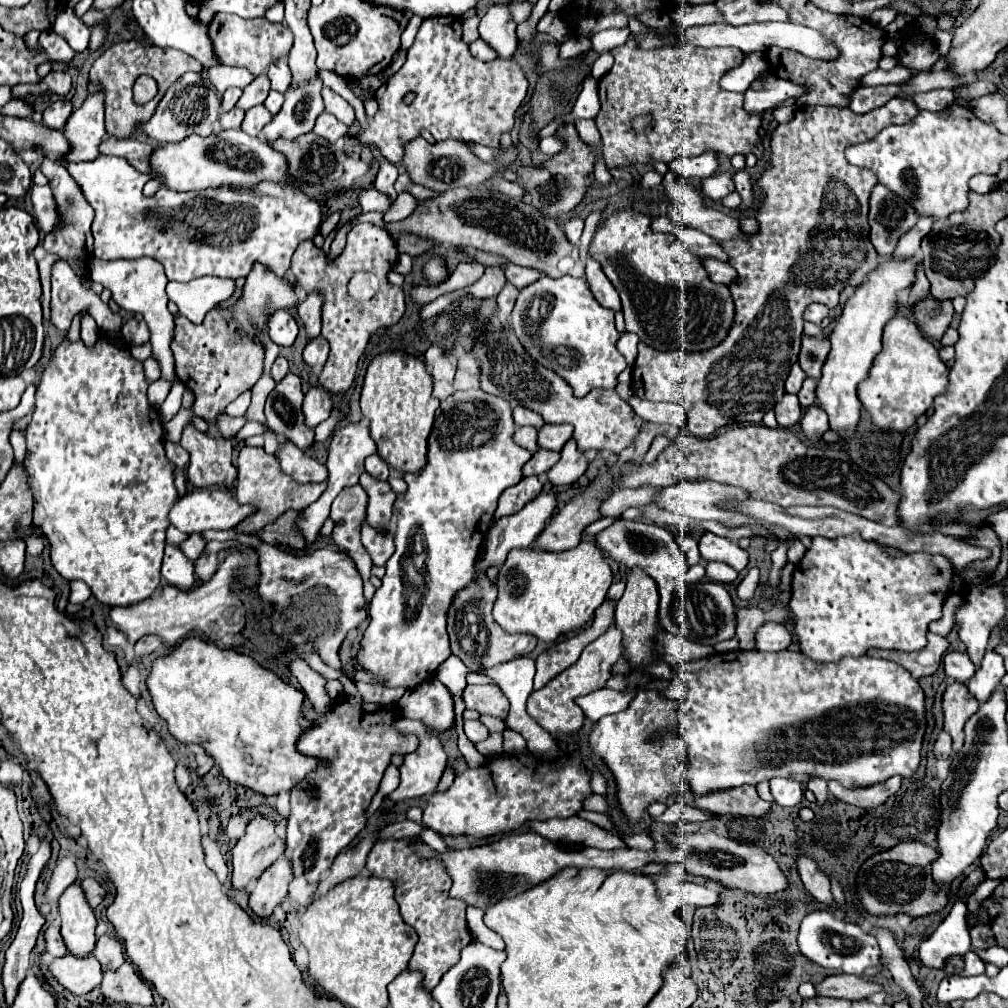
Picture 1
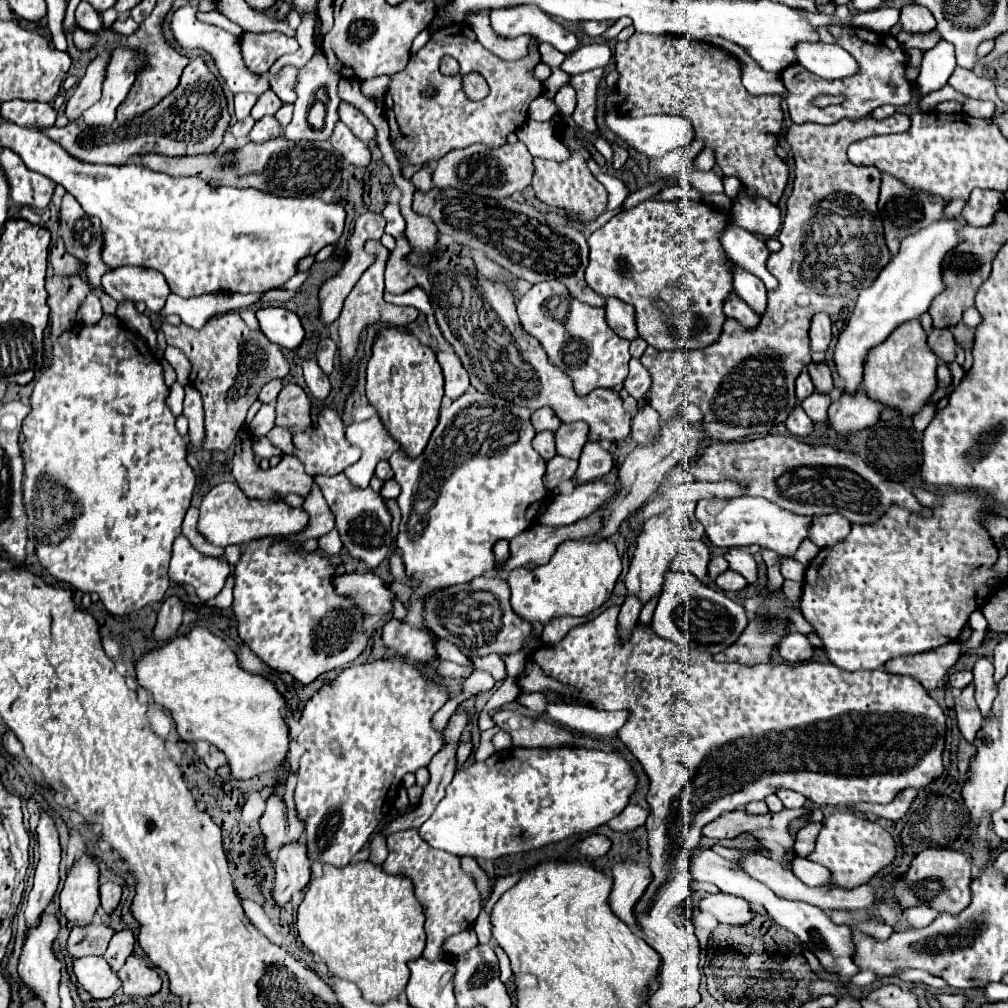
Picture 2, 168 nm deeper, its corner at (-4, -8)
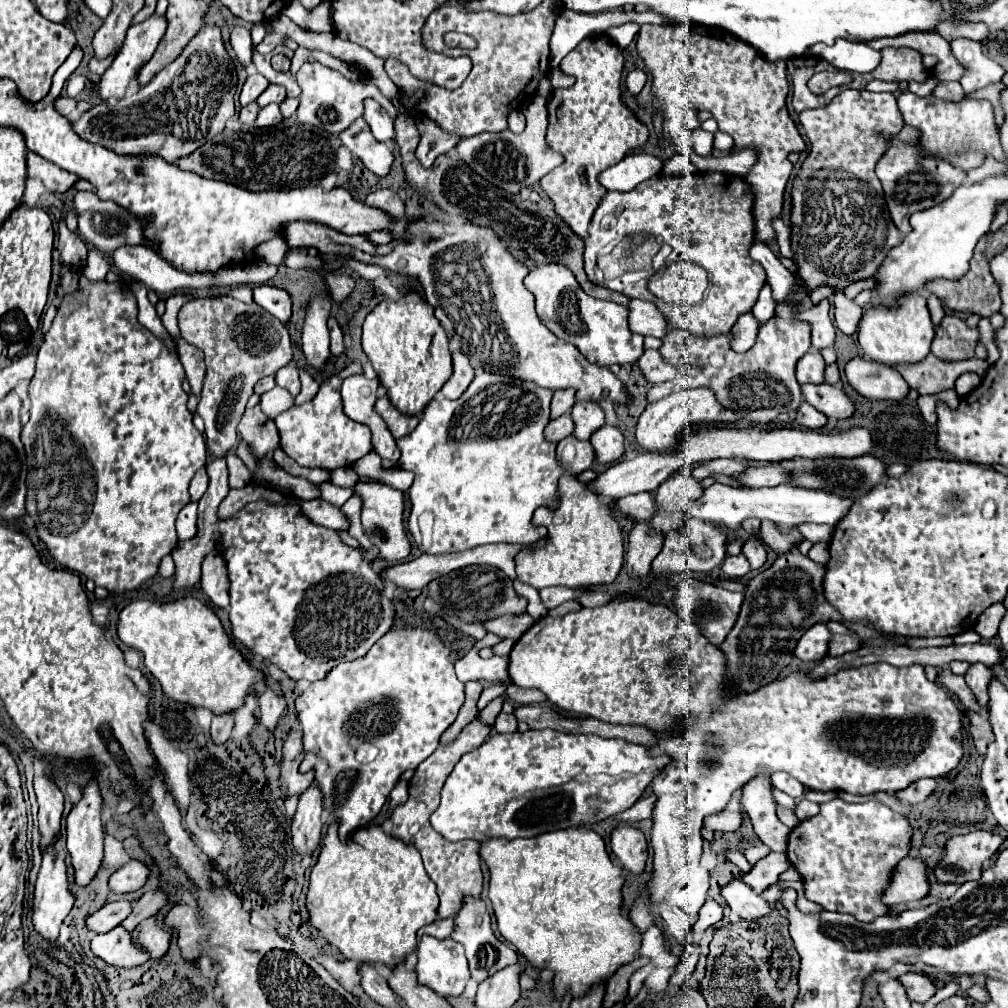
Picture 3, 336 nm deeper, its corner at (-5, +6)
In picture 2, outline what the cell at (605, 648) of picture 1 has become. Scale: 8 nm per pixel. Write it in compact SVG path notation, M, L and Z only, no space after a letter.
M627 596L625 598L625 602L621 606L621 612L619 612L619 618L617 618L621 642L625 642L629 638L629 634L631 634L631 630L637 626L637 618L639 618L641 608L643 606L641 606L639 598L635 598L635 596Z

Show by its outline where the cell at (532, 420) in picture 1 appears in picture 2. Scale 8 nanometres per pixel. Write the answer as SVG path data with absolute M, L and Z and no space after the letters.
M539 408L531 414L531 424L535 426L535 432L541 432L541 430L557 430L561 426L559 418L553 414L551 408Z

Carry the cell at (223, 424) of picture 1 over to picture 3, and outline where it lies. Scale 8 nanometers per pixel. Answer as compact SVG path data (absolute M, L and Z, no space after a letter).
M274 386L272 390L268 390L268 392L262 396L260 406L262 406L262 412L264 412L266 416L276 418L280 412L284 412L284 410L288 410L288 408L294 406L294 396L292 396L288 390L284 390L284 388L280 388L280 386Z

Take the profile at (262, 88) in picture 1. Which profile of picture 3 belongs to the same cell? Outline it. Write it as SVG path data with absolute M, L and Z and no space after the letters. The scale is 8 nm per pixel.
M270 84L270 86L266 88L266 92L264 92L256 102L258 102L258 106L260 106L260 108L264 108L264 106L268 106L268 104L272 104L272 102L280 104L284 98L286 98L286 90L284 90L282 86Z

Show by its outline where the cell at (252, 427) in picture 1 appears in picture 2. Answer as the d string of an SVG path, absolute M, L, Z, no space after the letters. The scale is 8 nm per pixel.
M275 428L275 430L271 430L271 434L267 434L267 440L269 440L275 448L279 448L283 454L295 456L295 444L293 444L293 436L291 436L289 430L285 430L285 428Z

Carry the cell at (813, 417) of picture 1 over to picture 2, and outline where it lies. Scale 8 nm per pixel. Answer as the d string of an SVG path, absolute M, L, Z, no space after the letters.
M861 386L855 396L841 394L841 398L829 406L827 424L837 434L855 434L859 430L871 428L877 422L881 410L883 406L869 400Z

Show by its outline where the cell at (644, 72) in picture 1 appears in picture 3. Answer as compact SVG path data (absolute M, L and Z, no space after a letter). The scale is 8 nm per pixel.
M642 24L638 32L636 48L646 64L646 70L654 76L652 92L660 100L660 104L672 104L672 102L678 106L694 104L698 110L710 110L714 120L718 122L720 132L726 132L734 138L736 150L740 146L756 146L758 162L754 170L746 176L746 182L752 186L752 192L756 196L754 200L756 238L760 238L762 244L770 246L770 242L776 236L772 228L772 220L782 218L784 188L792 174L792 162L788 162L788 154L806 150L806 144L786 108L786 96L788 96L786 62L764 60L764 56L760 56L756 48L752 48L750 44L744 44L730 32L720 30L720 28L704 28L700 24L678 24L678 26L676 24L670 24L670 26Z

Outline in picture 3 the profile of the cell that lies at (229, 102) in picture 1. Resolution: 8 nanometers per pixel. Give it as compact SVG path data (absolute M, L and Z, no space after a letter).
M252 72L252 74L248 76L242 92L240 92L240 104L242 104L242 106L248 106L250 102L254 102L254 100L268 88L268 84L270 84L270 82L268 82L264 76Z

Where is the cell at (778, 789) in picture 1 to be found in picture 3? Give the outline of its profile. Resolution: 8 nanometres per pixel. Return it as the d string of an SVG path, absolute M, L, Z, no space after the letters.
M776 772L776 774L772 774L770 778L772 778L772 784L774 784L778 790L786 792L788 796L792 796L792 798L804 796L804 786L802 786L796 778L792 778L790 774L786 774L786 772Z

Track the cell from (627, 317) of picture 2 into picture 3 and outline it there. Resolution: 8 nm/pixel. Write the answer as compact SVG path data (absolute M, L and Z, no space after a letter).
M630 300L630 330L644 334L644 336L656 336L664 338L664 332L670 330L670 324L664 320L664 314L644 300Z

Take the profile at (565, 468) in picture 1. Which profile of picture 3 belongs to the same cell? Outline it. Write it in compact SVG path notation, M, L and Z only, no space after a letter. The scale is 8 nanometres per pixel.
M604 426L604 428L596 430L592 434L590 442L596 452L596 462L602 462L602 464L618 462L626 452L624 434L616 426Z

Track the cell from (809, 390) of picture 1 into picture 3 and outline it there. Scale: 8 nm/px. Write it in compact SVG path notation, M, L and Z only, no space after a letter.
M826 382L824 384L804 384L802 396L808 404L816 406L826 416L842 420L842 418L850 418L854 414L854 404L842 392L840 386L832 386Z

